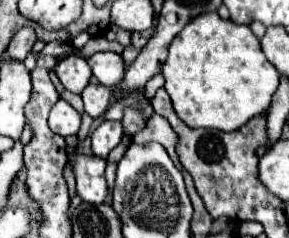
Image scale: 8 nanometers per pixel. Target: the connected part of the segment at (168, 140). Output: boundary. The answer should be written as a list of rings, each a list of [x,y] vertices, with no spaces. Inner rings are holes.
[[[154,114],[154,116],[146,122],[146,126],[132,136],[132,142],[134,142],[134,144],[148,144],[148,142],[158,142],[158,144],[162,144],[162,146],[168,150],[168,156],[170,156],[170,158],[174,160],[174,164],[180,168],[178,154],[174,152],[176,134],[174,134],[172,126],[166,122],[166,118]]]

